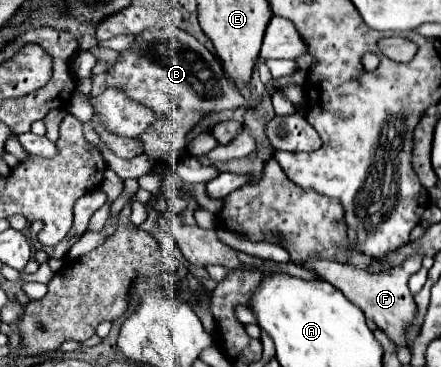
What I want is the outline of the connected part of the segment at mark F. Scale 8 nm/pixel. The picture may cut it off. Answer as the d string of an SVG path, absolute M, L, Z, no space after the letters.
M411 257L403 265L393 267L391 271L381 273L381 275L367 273L367 271L357 269L353 265L341 265L335 261L321 261L321 259L311 259L309 263L305 263L305 267L315 269L323 279L327 279L331 285L335 285L351 303L361 307L365 317L373 319L377 323L377 327L383 329L397 347L409 345L407 343L407 329L417 315L417 305L413 301L413 295L409 293L407 281L413 273L417 273L421 269L421 257Z

